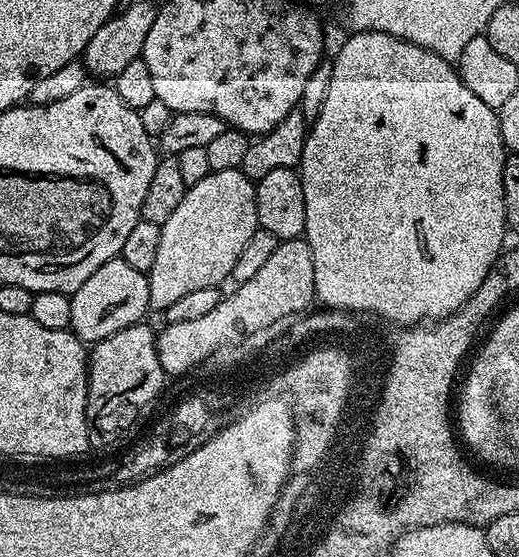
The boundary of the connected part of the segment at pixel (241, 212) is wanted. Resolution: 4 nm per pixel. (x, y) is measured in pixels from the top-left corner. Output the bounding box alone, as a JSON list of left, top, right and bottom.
[146,168,258,310]

